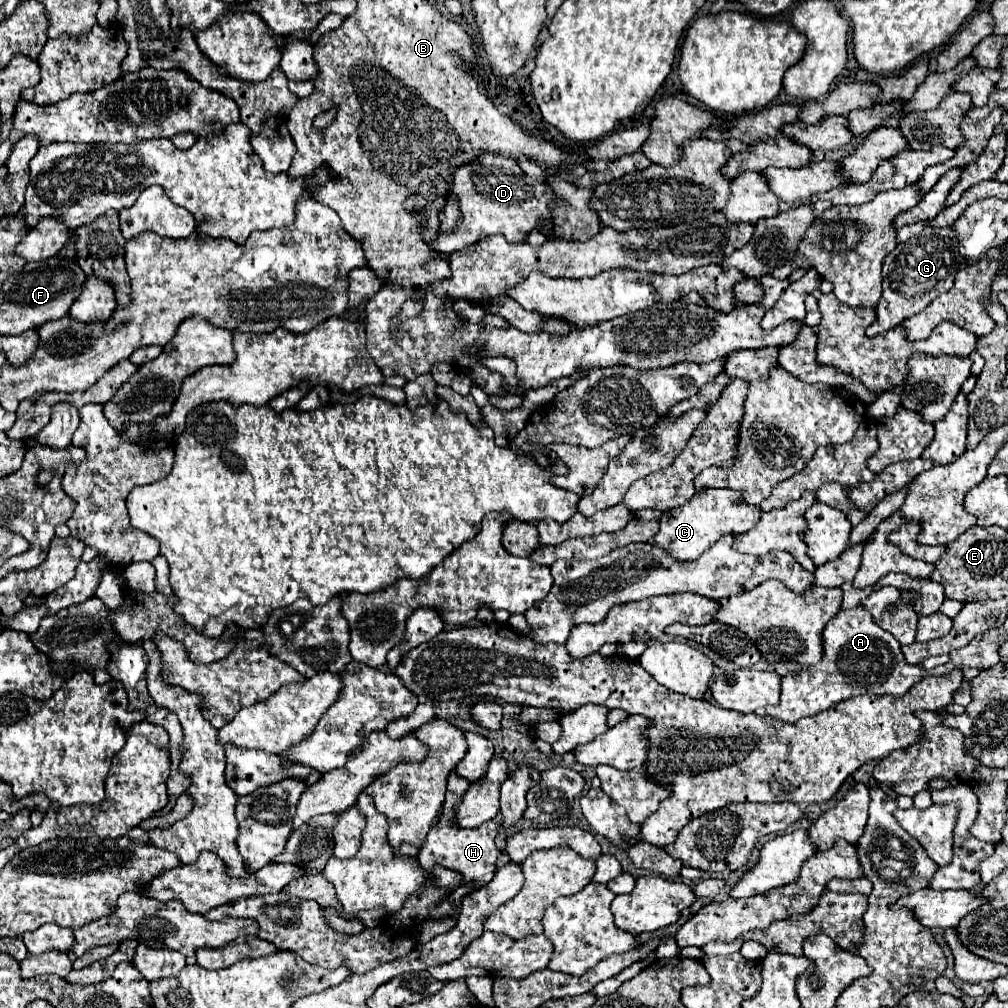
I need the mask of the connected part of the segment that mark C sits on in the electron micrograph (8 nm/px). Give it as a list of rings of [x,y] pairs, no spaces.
[[[704,489],[704,493],[694,493],[694,497],[684,505],[662,513],[660,531],[654,537],[654,543],[670,549],[680,561],[694,561],[722,535],[746,533],[752,529],[760,519],[760,513],[762,511],[756,505],[748,505],[744,495],[736,493],[736,489]]]

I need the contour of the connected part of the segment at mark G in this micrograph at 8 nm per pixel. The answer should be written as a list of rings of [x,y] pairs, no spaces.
[[[924,227],[920,235],[900,243],[888,257],[884,257],[882,267],[882,299],[876,305],[878,319],[866,329],[868,337],[886,333],[906,321],[908,317],[920,313],[930,301],[952,287],[954,275],[962,267],[958,251],[956,233],[952,227]]]

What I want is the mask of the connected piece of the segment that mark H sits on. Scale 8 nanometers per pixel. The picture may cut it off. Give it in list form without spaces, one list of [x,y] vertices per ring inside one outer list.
[[[450,773],[448,793],[446,793],[446,801],[444,801],[440,819],[430,829],[424,845],[420,847],[418,861],[426,871],[432,869],[434,865],[442,865],[442,867],[460,871],[466,883],[476,881],[476,883],[480,883],[478,887],[482,887],[494,877],[494,871],[496,871],[496,857],[498,857],[498,849],[494,845],[494,837],[498,833],[496,821],[494,819],[486,821],[484,825],[480,825],[476,829],[456,829],[456,825],[452,825],[452,821],[448,821],[448,817],[452,817],[452,809],[456,809],[456,805],[460,805],[460,797],[464,797],[464,793],[468,791],[468,785],[470,785],[468,781],[464,781],[462,777]]]

